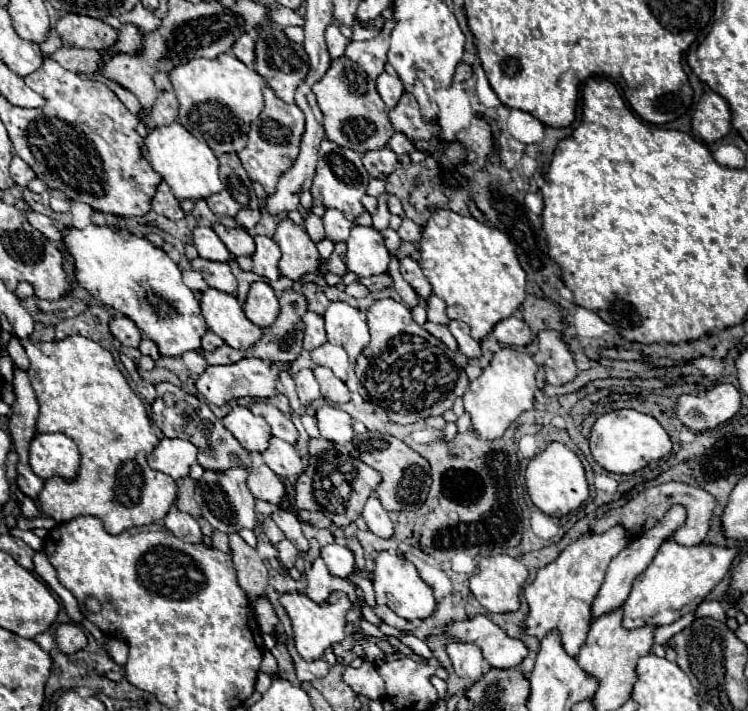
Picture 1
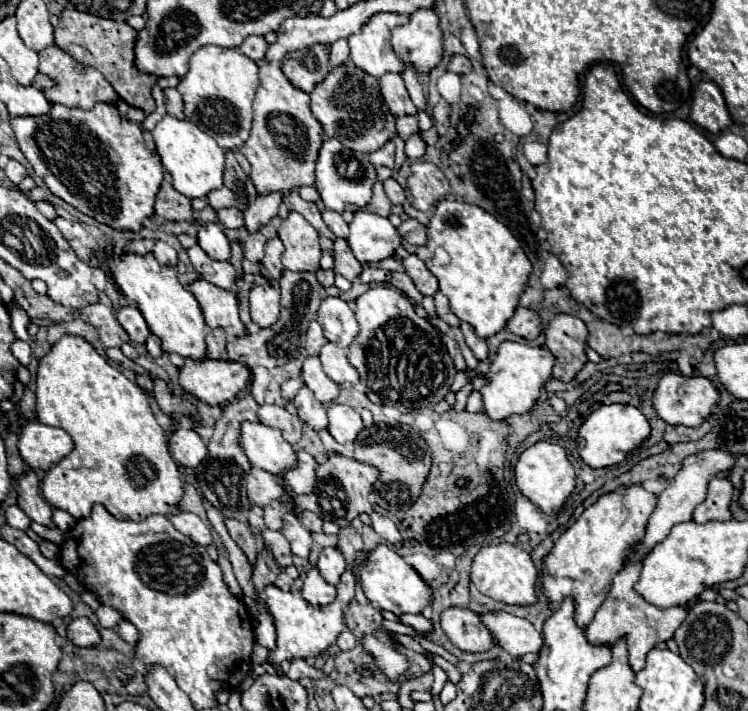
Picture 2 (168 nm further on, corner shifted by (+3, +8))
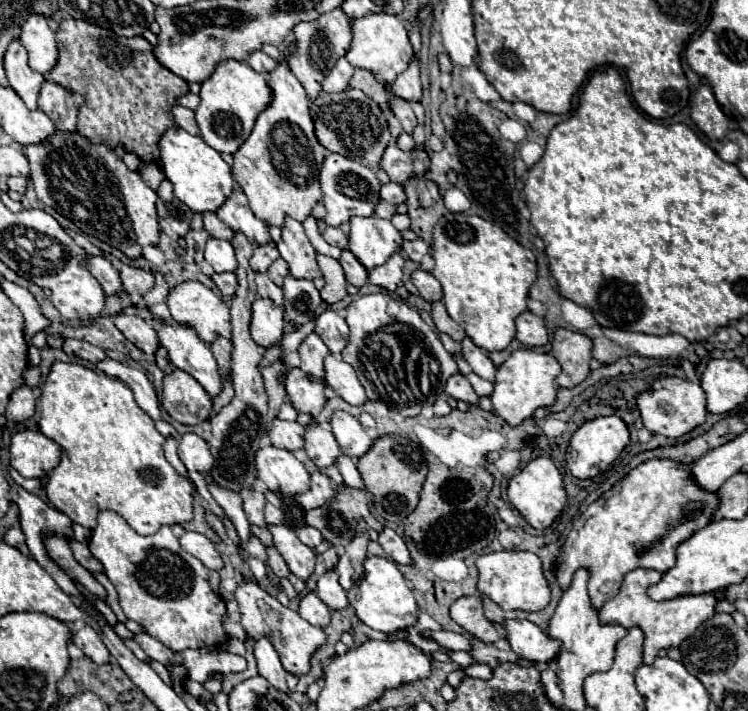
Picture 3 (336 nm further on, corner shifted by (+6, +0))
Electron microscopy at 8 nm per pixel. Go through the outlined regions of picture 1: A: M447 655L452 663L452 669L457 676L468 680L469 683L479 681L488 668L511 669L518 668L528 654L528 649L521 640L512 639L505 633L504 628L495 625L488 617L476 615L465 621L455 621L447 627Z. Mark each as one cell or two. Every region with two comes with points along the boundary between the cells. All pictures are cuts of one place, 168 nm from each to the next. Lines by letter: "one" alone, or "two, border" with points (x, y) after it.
A: two, border (448, 638), (454, 637), (459, 641), (474, 644), (489, 666)

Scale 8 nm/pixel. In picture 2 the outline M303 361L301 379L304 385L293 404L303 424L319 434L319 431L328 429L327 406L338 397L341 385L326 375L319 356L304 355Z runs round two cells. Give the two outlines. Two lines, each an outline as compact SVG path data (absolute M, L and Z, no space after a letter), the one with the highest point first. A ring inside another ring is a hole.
M304 355L301 379L303 384L314 394L314 398L323 404L331 404L340 394L341 385L332 381L323 371L319 356Z
M305 385L299 389L299 393L293 399L293 404L295 405L296 414L303 424L308 425L316 434L328 429L328 405L316 400L314 394Z

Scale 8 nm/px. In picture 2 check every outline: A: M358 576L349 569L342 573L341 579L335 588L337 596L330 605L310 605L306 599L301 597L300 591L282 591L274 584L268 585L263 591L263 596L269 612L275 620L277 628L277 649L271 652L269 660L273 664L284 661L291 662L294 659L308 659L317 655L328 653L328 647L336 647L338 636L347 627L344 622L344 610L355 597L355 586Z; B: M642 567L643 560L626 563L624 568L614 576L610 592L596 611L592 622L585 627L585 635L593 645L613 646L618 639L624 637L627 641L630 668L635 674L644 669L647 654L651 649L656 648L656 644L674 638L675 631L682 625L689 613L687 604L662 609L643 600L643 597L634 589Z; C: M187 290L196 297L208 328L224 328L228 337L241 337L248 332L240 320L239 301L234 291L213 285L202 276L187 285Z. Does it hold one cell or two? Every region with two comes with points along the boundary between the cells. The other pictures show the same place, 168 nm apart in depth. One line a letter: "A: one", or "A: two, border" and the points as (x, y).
A: one
B: one
C: one

